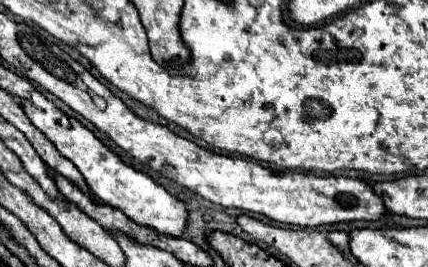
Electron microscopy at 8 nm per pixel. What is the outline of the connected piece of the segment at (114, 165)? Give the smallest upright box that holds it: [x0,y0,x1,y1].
[28,105,186,237]

